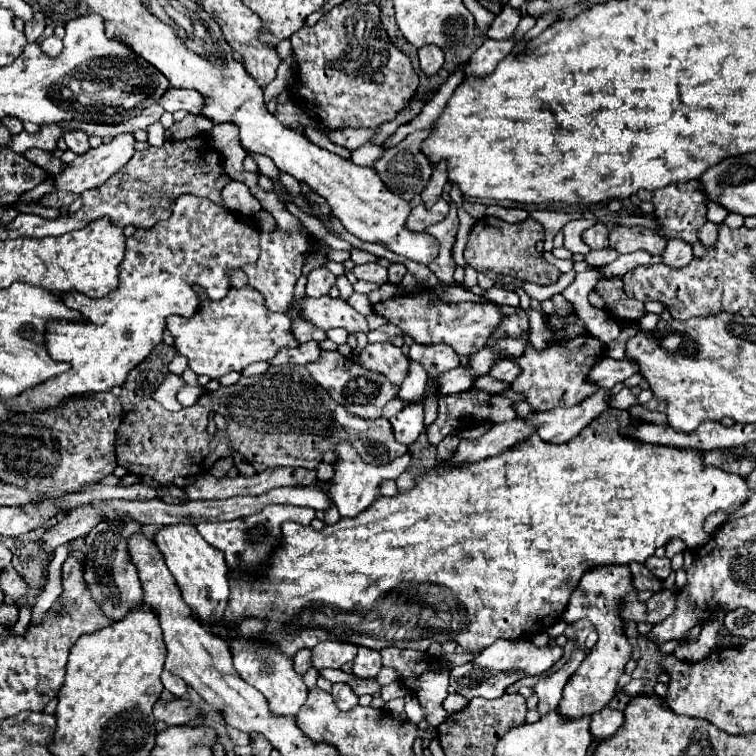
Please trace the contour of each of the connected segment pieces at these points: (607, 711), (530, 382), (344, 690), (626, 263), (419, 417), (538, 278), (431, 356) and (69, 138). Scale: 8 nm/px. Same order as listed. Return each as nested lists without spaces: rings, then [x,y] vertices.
[[[604,707],[602,711],[598,711],[598,713],[592,715],[590,733],[596,739],[608,739],[608,737],[612,737],[618,731],[618,727],[622,725],[622,719],[624,719],[624,713],[622,711]]]
[[[588,333],[568,341],[556,341],[544,351],[536,351],[530,345],[526,347],[526,355],[522,355],[522,359],[516,359],[522,367],[522,373],[514,379],[512,391],[526,395],[526,401],[536,411],[550,411],[554,407],[574,407],[596,393],[594,387],[586,383],[586,371],[590,371],[590,367],[594,367],[598,359],[602,359],[602,343],[590,337]]]
[[[336,683],[332,687],[332,697],[340,711],[350,711],[354,705],[358,705],[358,697],[352,693],[348,685],[342,685],[342,683]]]
[[[634,251],[628,255],[618,255],[612,263],[598,267],[600,277],[624,277],[628,271],[640,267],[640,265],[654,265],[660,263],[662,257],[660,255],[652,255],[648,251]]]
[[[418,403],[404,407],[394,419],[390,419],[394,439],[404,445],[412,445],[420,433],[424,433],[424,409]]]
[[[482,217],[470,231],[464,259],[476,271],[492,271],[494,275],[510,275],[518,281],[532,281],[536,285],[552,285],[558,281],[560,271],[550,265],[536,249],[536,243],[544,241],[544,227],[534,221],[526,219],[522,223],[506,223],[498,217]]]
[[[412,343],[410,345],[410,359],[422,363],[428,371],[428,377],[438,377],[440,373],[450,371],[450,369],[460,365],[458,355],[454,353],[454,349],[446,347],[446,345]]]
[[[68,131],[64,135],[64,141],[68,145],[70,151],[74,151],[76,155],[84,155],[90,151],[90,143],[88,143],[88,135],[84,131]]]

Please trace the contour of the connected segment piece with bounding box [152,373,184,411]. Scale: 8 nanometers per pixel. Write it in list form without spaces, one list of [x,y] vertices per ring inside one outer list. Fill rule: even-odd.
[[[170,373],[170,375],[160,383],[160,387],[152,393],[152,399],[158,401],[162,407],[172,407],[172,411],[174,411],[174,409],[178,409],[176,393],[178,393],[178,389],[180,389],[182,385],[184,385],[184,379]]]

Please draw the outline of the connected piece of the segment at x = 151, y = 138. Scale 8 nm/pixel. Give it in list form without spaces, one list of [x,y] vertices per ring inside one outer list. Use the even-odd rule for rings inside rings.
[[[160,122],[154,123],[152,126],[149,126],[147,129],[148,140],[150,146],[161,147],[165,141],[164,131],[165,129],[161,126]]]

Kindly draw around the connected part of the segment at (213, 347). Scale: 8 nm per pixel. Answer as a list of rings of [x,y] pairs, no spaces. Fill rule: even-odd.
[[[250,285],[242,289],[230,287],[228,295],[220,301],[210,301],[202,293],[198,311],[190,319],[168,317],[166,329],[172,333],[178,353],[186,355],[188,367],[196,375],[208,375],[210,379],[220,379],[230,371],[240,373],[256,361],[270,361],[282,347],[298,347],[290,333],[290,317],[268,311],[262,295]]]

